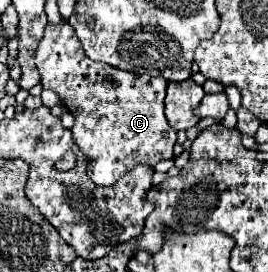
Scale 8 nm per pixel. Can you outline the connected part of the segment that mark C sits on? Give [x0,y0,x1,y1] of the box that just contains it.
[36,21,176,185]

